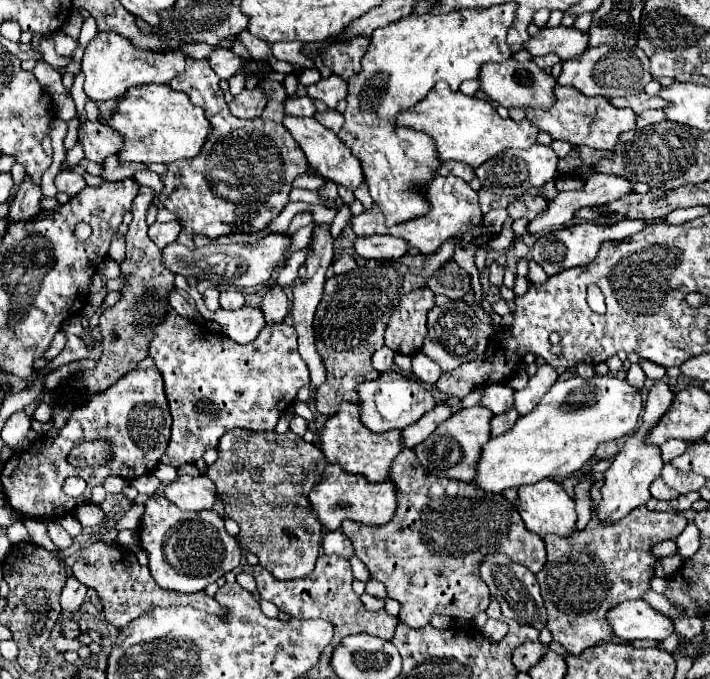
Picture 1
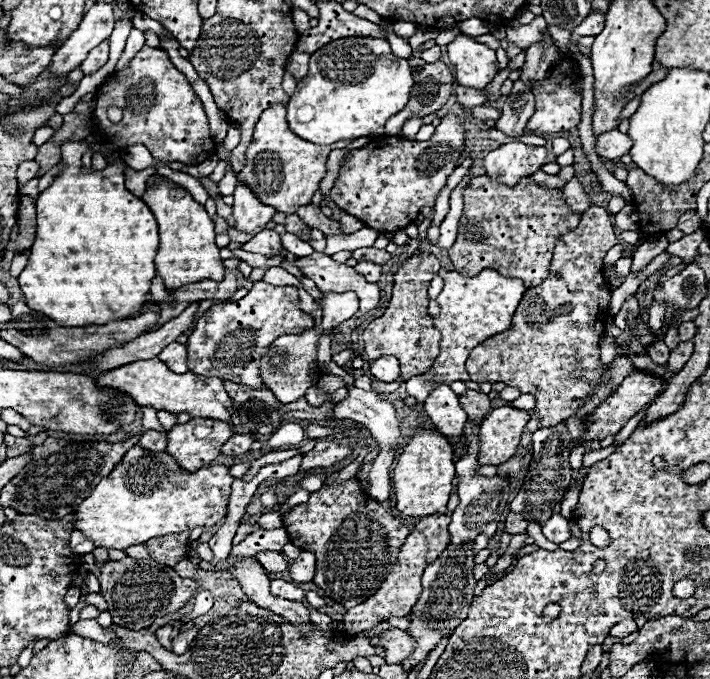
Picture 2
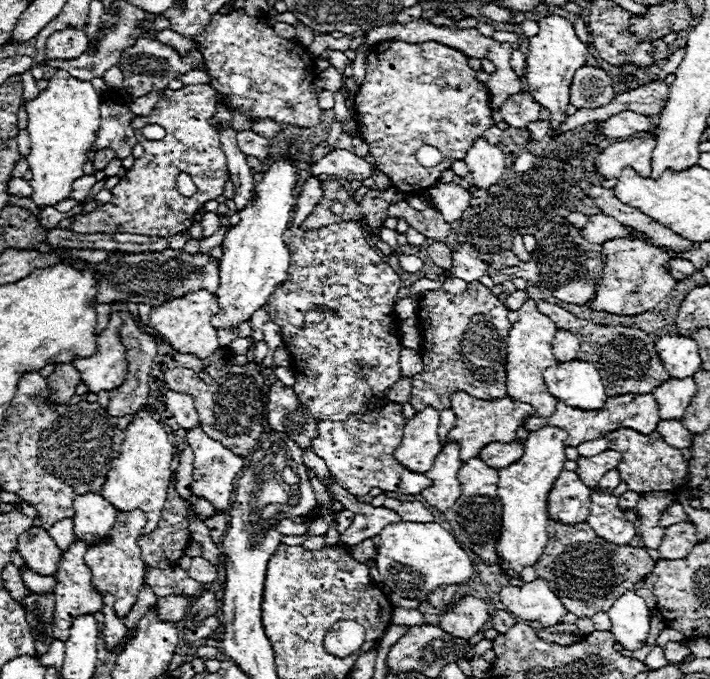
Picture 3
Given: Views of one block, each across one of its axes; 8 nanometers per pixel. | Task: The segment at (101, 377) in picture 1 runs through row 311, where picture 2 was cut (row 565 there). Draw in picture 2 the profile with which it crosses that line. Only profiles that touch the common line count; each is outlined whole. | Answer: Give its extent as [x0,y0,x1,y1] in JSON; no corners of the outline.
[100,556,196,630]

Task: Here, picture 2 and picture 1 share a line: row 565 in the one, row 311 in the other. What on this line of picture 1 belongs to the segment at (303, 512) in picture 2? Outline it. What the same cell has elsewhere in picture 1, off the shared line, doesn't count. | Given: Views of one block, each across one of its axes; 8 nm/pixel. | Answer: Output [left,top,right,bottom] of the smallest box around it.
[314,242,454,414]

